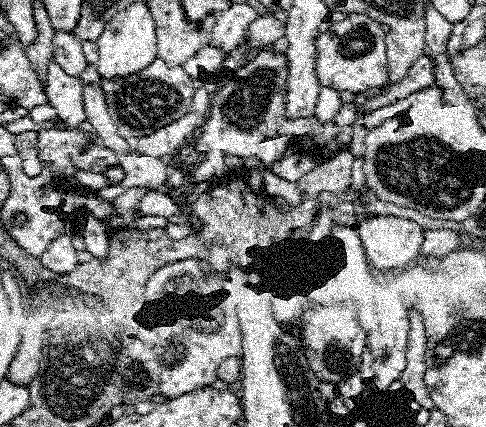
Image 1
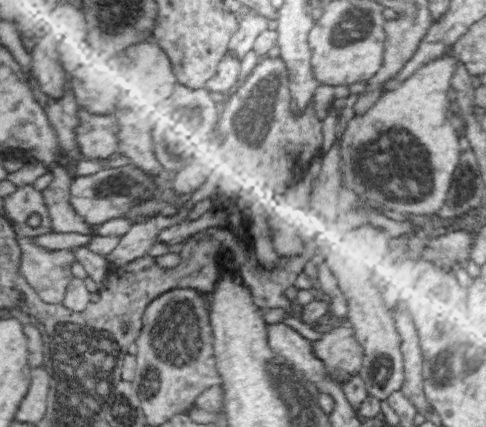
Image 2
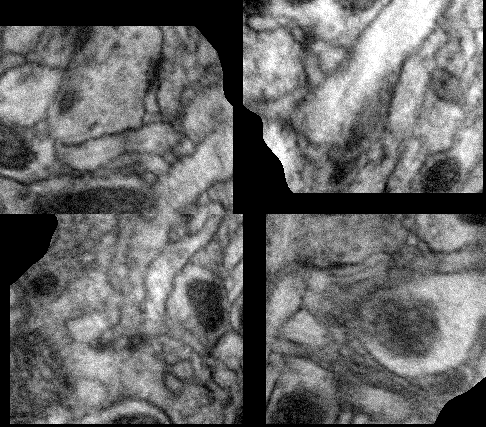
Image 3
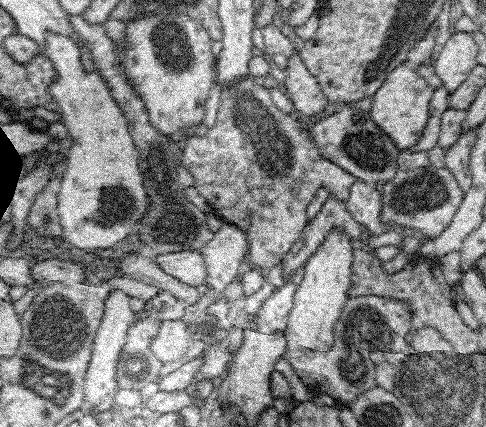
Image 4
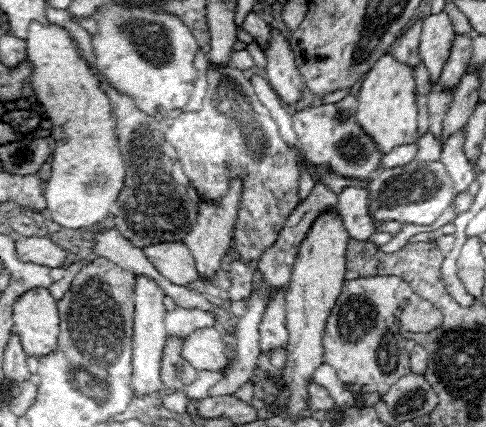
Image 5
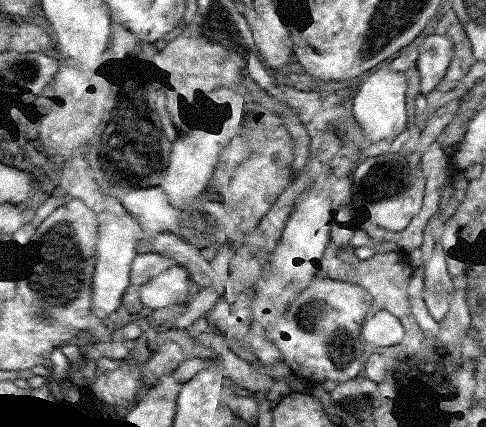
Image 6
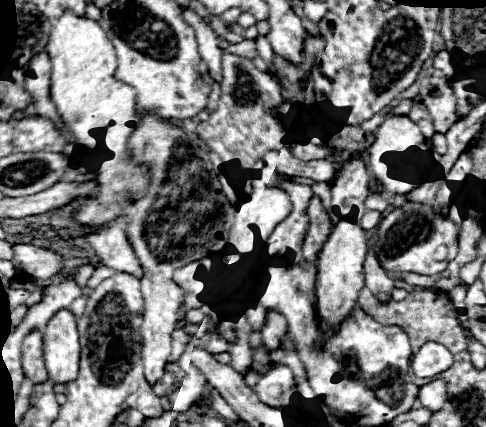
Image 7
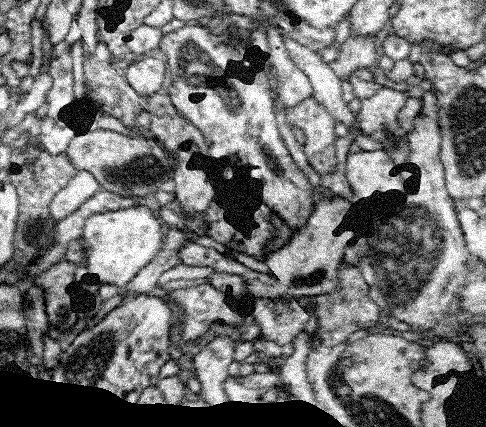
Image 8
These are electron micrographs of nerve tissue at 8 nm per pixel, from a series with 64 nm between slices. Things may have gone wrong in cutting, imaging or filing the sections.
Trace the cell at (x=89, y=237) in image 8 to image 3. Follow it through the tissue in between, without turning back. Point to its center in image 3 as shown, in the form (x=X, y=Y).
(x=21, y=97)

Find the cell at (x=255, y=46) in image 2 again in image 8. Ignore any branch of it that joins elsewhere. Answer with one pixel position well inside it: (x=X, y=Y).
(x=275, y=350)

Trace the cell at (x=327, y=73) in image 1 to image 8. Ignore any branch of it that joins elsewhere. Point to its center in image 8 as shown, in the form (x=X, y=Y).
(x=376, y=404)

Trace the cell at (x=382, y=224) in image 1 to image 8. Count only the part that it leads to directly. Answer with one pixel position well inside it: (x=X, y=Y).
(x=373, y=176)

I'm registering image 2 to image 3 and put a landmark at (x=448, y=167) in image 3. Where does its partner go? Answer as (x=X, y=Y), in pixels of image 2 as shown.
(x=376, y=359)

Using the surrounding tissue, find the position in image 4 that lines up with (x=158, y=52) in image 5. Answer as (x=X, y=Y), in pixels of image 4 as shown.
(x=172, y=48)

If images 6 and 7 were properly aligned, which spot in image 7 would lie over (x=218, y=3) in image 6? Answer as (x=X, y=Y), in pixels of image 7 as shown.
(x=241, y=68)

